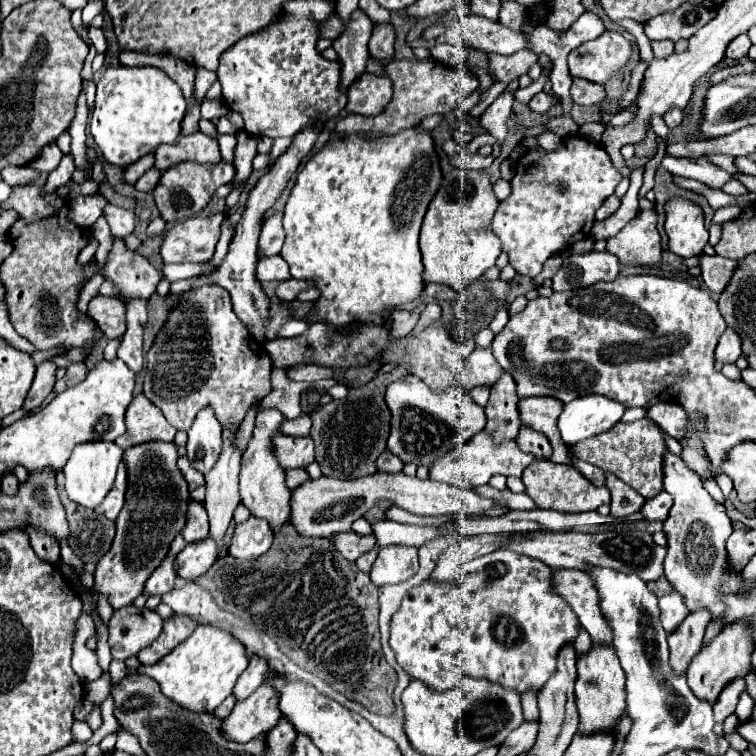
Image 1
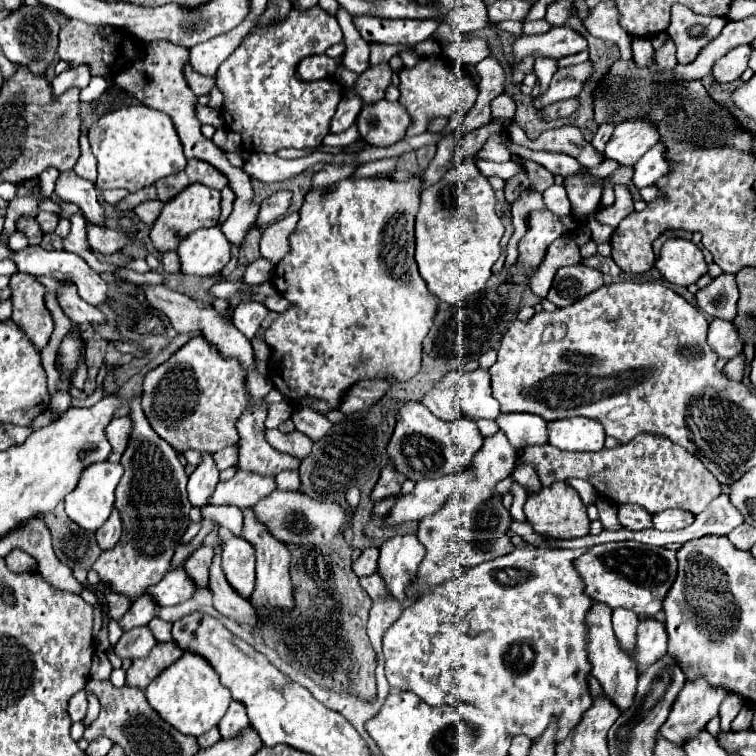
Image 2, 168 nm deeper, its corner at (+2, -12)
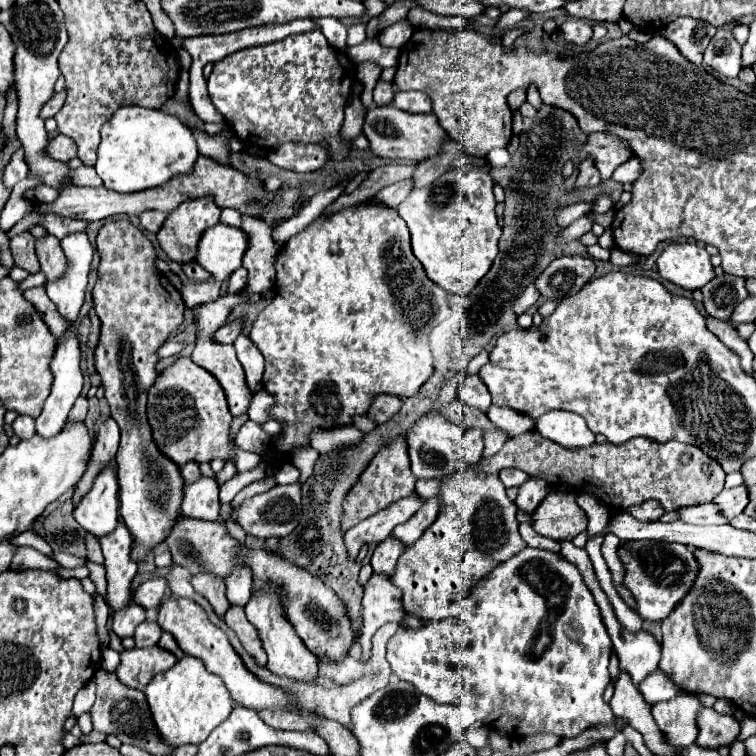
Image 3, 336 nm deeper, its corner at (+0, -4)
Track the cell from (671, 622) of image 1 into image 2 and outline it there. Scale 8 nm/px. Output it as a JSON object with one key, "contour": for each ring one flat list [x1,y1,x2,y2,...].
{"contour":[[644,618,638,626,638,670,642,672,648,664,656,662,666,652,666,624,656,618]]}

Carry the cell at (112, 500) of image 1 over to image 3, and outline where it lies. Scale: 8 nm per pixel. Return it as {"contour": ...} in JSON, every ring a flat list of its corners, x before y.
{"contour":[[118,524,118,528,112,534,98,540,102,544,104,568,106,568,106,580,108,580,108,590,104,600,114,612,118,612,130,604,132,580,138,570,136,562,130,556,132,536,124,524]]}

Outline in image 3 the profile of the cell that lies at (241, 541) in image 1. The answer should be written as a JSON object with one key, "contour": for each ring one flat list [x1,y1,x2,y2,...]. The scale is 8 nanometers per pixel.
{"contour":[[248,566,236,568,226,580,226,598,234,606,246,606,250,600,250,588,252,588,252,572,248,572]]}

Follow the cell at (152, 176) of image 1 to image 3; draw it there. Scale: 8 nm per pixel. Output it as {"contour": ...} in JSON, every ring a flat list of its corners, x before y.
{"contour":[[154,210,144,212,144,214,140,216,140,224,142,224,142,228,146,228,148,232,154,232,154,234,162,228,164,220,166,220,166,214,164,214,164,212,154,212]]}

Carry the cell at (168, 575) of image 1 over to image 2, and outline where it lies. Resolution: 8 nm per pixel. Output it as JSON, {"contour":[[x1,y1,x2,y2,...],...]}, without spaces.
{"contour":[[148,594,140,596,132,606,130,610,124,614,124,618,120,620,120,626,124,630,130,630,130,628,136,628,136,626,146,626,154,616,156,616,156,600]]}

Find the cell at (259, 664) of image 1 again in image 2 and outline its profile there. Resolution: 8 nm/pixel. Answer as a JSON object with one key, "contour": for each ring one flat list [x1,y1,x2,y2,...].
{"contour":[[232,700,228,712,224,714,224,718,220,720,218,726,220,726,222,738,230,738,230,736,236,736,248,724,250,722,248,722,248,716,246,716,246,708,242,708,242,704,238,704,238,700]]}

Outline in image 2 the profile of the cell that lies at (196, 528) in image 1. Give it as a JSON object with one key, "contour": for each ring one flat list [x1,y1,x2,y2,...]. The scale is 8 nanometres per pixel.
{"contour":[[202,544,198,550,192,552,192,556,184,564,186,572,194,578,194,582,198,584,198,588,208,586,208,568,210,568,210,562,212,562,212,548]]}

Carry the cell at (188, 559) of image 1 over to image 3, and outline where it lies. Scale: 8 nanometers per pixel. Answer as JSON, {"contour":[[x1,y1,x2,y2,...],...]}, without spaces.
{"contour":[[148,578,134,590,134,602,142,608,150,610,160,604,160,600,166,596,168,584,162,578]]}

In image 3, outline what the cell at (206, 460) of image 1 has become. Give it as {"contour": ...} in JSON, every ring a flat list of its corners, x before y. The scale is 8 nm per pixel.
{"contour":[[202,476,196,480,196,484,184,488,184,500,182,500,182,514,196,520,218,520,218,484,214,478]]}

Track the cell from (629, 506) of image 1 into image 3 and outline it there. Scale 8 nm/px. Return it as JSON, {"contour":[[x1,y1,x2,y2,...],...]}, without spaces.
{"contour":[[656,500,642,502,642,504,628,508,626,511,640,521,657,521,664,514,664,508]]}

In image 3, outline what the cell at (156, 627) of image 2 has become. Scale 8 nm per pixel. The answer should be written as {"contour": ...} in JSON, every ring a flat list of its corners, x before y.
{"contour":[[162,632,162,638,158,640,158,646,166,648,168,652,172,652,172,654,174,654,178,660,184,656,184,652,180,652,180,648,178,648,178,644,176,644,174,636,172,636,172,634,168,634,168,632]]}

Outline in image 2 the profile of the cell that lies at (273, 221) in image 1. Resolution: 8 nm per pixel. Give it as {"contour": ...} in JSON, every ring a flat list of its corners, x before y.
{"contour":[[258,258,254,260,246,272,244,272,244,280,248,284,260,284,260,282,266,282,270,280,274,274,274,264,270,264,270,260,264,260,264,258]]}

